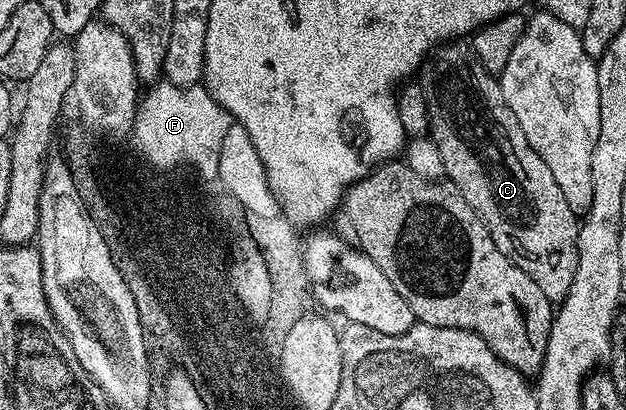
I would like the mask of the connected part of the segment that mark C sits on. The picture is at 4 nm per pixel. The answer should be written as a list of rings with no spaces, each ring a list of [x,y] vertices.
[[[448,42],[423,61],[423,67],[417,73],[417,83],[423,88],[428,103],[429,139],[441,154],[446,179],[457,186],[465,202],[469,202],[472,210],[483,219],[493,242],[497,242],[497,250],[525,270],[525,274],[541,286],[541,294],[545,294],[547,300],[563,301],[577,274],[577,238],[581,220],[569,202],[565,202],[565,194],[561,194],[561,186],[557,186],[541,154],[529,146],[529,138],[525,138],[517,114],[509,110],[509,102],[505,102],[498,79],[481,66],[470,43]]]

